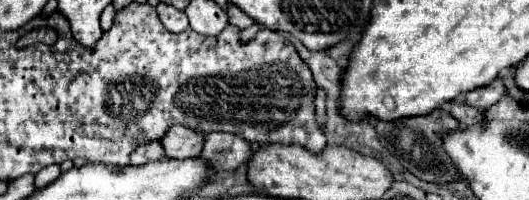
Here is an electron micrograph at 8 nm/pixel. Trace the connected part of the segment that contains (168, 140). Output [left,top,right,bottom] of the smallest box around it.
[161,125,203,159]

